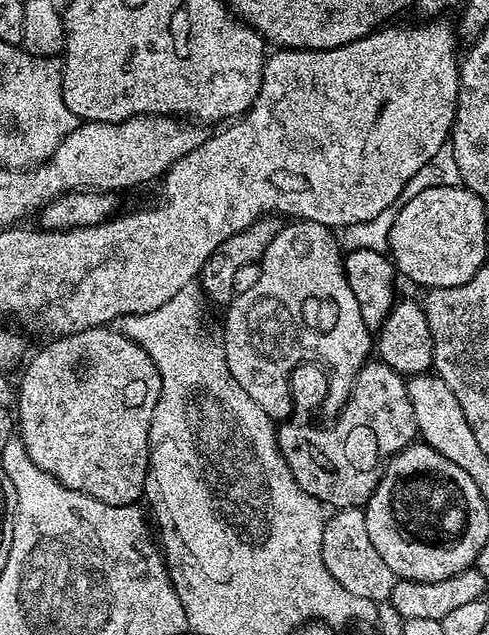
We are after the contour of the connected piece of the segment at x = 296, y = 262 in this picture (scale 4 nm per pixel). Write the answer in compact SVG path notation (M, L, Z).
M296 219L288 224L285 224L283 228L281 228L280 234L273 239L270 243L270 247L266 247L263 257L261 257L258 262L260 274L257 275L256 282L254 282L249 289L241 288L239 292L233 296L226 309L228 318L224 321L224 345L222 344L222 355L226 359L230 375L234 375L234 379L240 384L242 391L246 391L246 395L250 395L250 399L254 399L254 403L258 403L258 407L262 407L262 411L266 411L266 415L270 419L277 419L276 417L284 419L293 412L294 406L292 403L292 387L290 382L292 380L293 371L301 368L302 363L316 363L312 361L320 360L322 364L329 365L338 376L352 379L355 378L356 374L360 372L360 368L369 360L370 354L374 349L373 330L369 329L368 324L362 319L362 311L358 311L358 299L354 299L354 291L350 289L350 283L346 281L346 275L344 274L344 257L342 256L342 252L340 253L342 245L338 240L337 234L333 232L329 226L323 225L322 223L314 223L313 221Z

